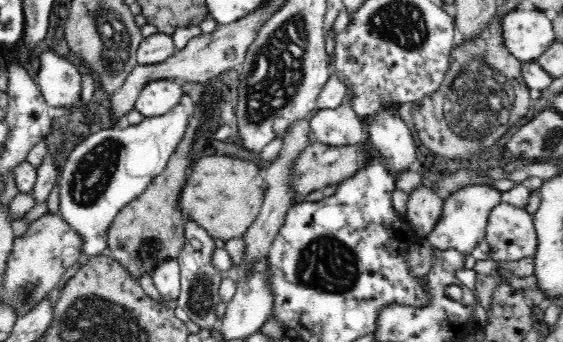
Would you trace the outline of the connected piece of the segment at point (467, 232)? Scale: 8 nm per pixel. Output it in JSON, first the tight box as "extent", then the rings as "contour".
{"extent":[428,185,502,257],"contour":[[[472,185],[460,189],[448,199],[444,200],[443,211],[434,231],[428,235],[428,241],[434,245],[436,250],[448,250],[460,252],[464,257],[478,245],[479,241],[485,239],[485,227],[487,217],[494,207],[502,202],[502,192],[494,187],[486,185]]]}

